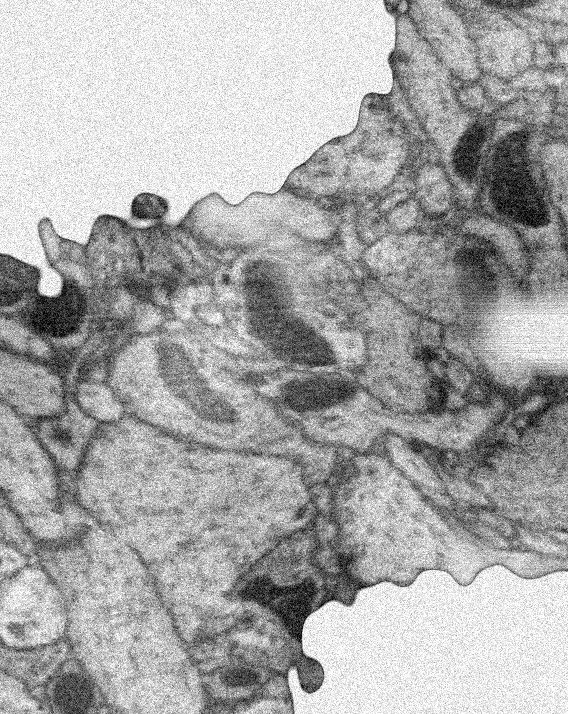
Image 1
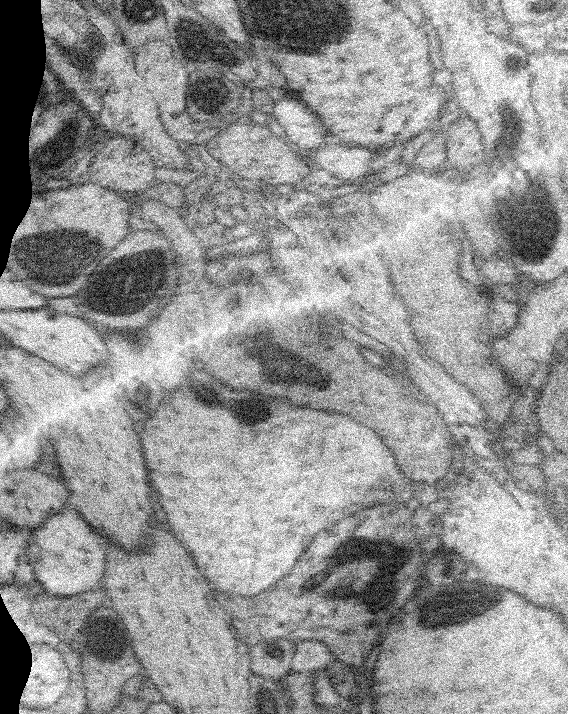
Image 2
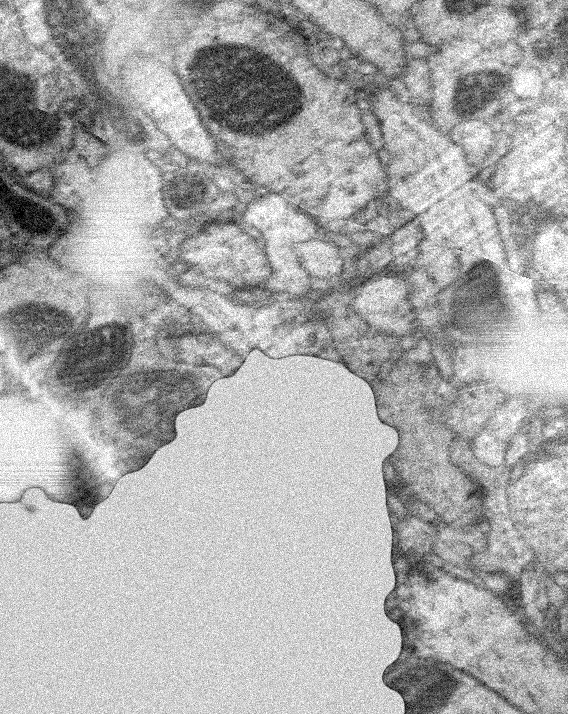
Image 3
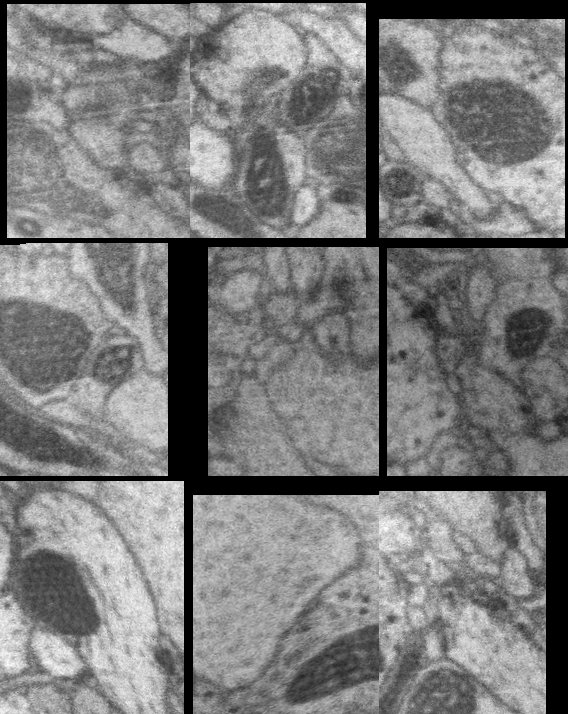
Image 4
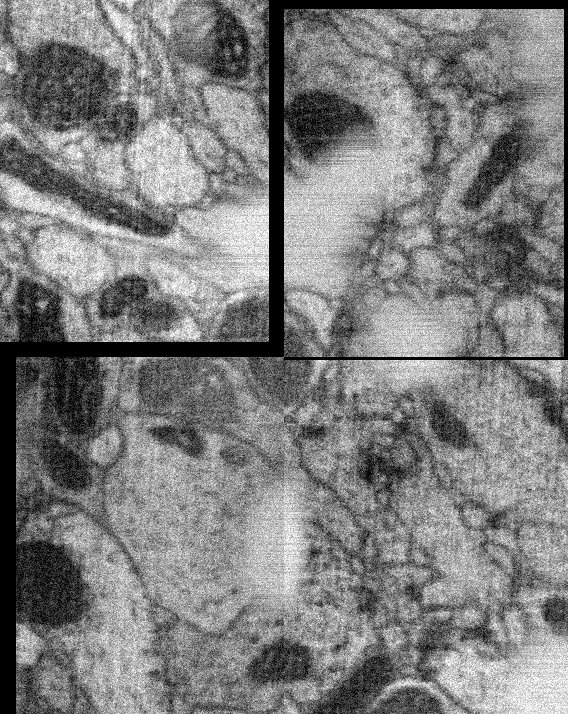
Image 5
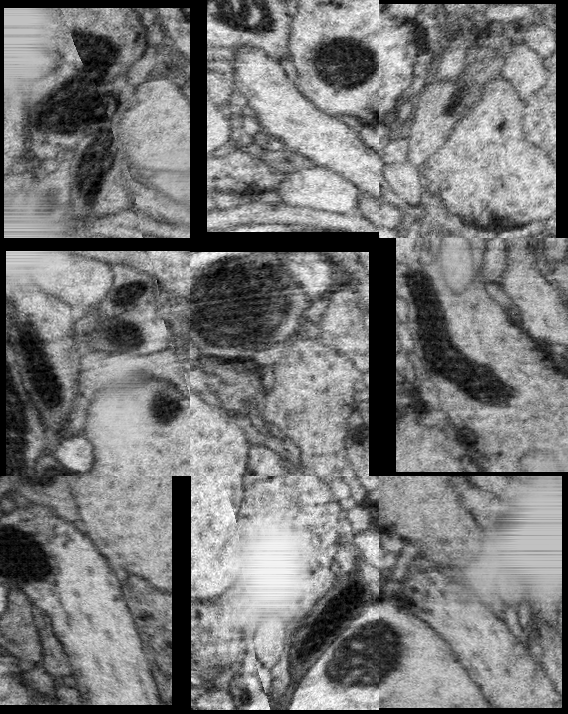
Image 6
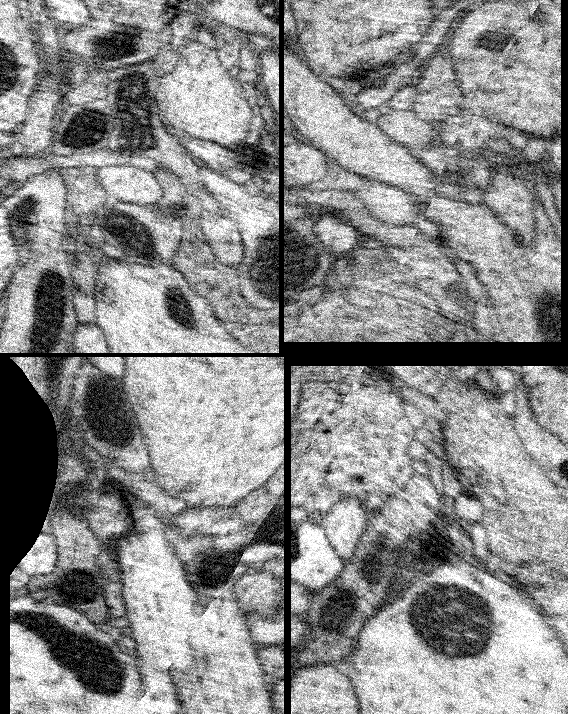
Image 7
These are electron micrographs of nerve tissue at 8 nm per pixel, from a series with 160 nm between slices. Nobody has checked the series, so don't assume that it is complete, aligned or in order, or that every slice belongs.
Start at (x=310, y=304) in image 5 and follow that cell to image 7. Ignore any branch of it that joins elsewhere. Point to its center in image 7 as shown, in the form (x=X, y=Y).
(x=339, y=236)

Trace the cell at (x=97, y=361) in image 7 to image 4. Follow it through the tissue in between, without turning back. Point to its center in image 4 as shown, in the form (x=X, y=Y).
(x=305, y=204)

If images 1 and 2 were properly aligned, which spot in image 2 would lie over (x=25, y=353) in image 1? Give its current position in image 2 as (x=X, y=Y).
(x=79, y=328)

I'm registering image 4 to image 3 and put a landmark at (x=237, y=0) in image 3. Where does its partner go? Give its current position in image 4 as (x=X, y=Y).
(x=480, y=27)

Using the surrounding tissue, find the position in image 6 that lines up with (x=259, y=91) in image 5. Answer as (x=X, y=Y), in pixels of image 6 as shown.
(x=275, y=41)

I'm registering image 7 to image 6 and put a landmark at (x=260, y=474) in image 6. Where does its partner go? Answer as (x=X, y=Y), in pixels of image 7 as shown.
(x=319, y=411)

